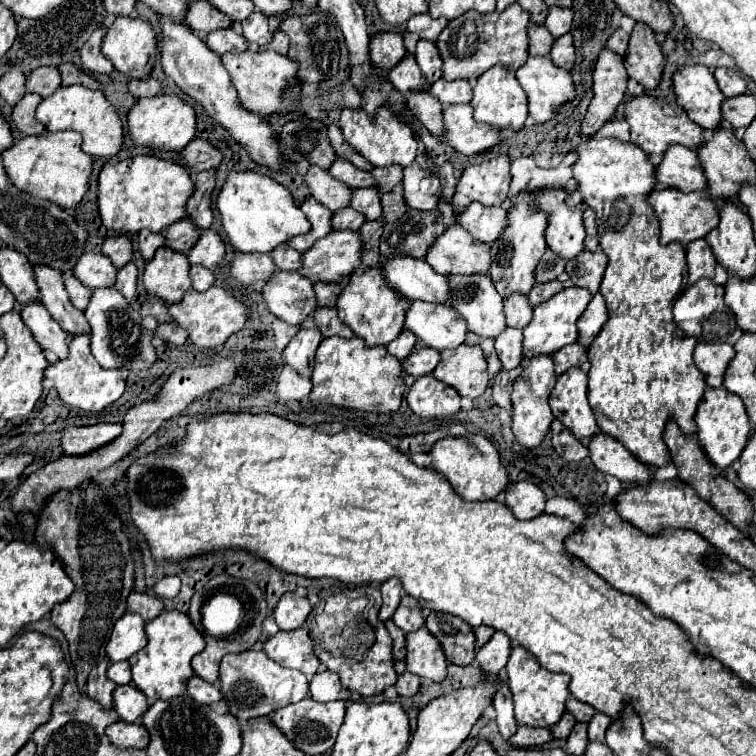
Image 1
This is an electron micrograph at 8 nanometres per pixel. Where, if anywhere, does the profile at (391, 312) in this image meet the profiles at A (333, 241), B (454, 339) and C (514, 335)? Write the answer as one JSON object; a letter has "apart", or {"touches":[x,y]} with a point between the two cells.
{"A":{"touches":[351,274]},"B":{"touches":[403,323]},"C":"apart"}

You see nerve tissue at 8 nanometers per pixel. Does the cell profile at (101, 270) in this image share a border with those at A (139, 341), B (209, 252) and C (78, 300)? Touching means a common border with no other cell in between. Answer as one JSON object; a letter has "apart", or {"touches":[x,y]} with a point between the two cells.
{"A":{"touches":[102,287]},"B":"apart","C":{"touches":[80,281]}}

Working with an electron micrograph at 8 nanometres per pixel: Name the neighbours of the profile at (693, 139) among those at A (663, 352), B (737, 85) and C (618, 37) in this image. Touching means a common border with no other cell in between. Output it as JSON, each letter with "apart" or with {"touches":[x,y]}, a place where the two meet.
{"A":{"touches":[637,146]},"B":"apart","C":"apart"}

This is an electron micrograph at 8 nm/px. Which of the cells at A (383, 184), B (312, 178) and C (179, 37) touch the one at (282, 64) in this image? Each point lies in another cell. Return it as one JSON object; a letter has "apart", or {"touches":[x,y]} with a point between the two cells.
{"A":"apart","B":"apart","C":{"touches":[236,92]}}

